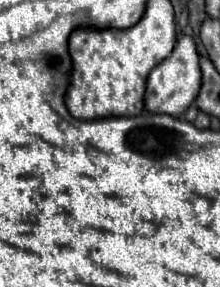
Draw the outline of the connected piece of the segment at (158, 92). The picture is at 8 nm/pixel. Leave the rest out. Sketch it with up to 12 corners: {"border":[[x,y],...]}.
{"border":[[181,36],[147,78],[145,108],[181,116],[197,98],[197,44]]}

